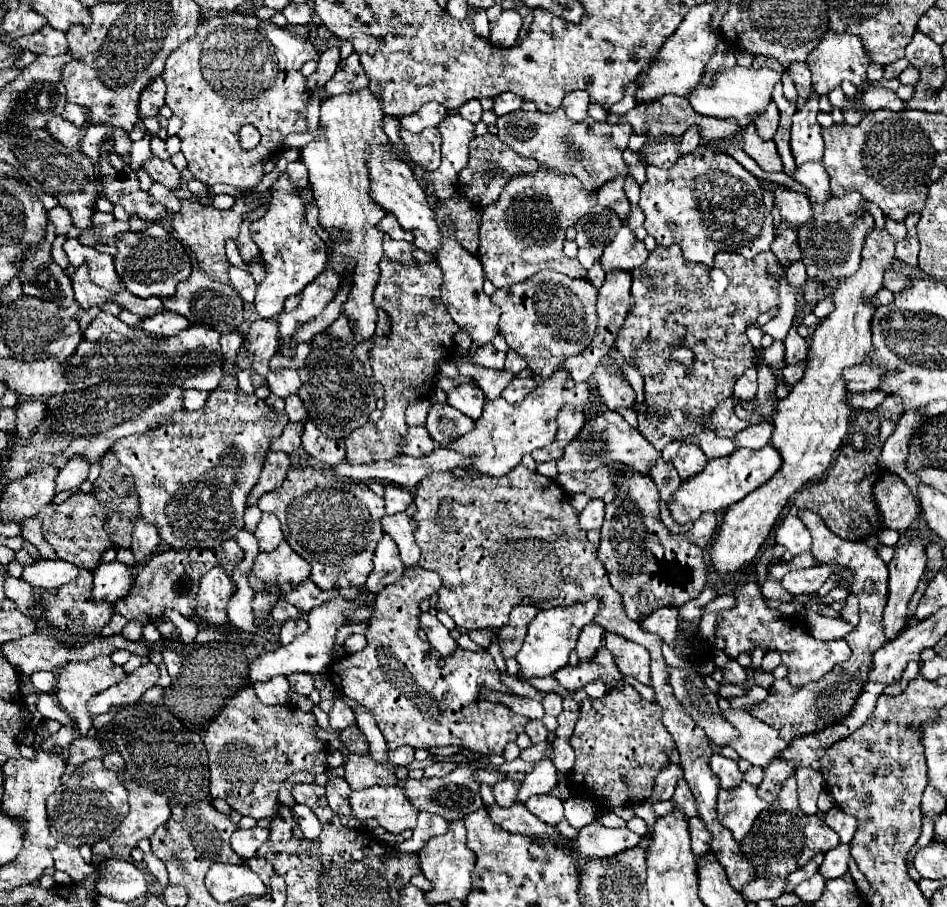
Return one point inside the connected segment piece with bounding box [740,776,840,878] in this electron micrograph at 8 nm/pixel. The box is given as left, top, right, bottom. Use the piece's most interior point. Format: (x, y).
(783, 838)

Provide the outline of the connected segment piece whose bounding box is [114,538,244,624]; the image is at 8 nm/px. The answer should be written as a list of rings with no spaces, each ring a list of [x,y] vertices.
[[[232,538],[228,542],[224,542],[218,548],[212,550],[182,550],[182,552],[174,552],[170,548],[160,548],[144,566],[142,570],[136,574],[134,578],[134,586],[132,590],[120,598],[120,602],[116,602],[114,612],[122,614],[126,620],[140,620],[140,622],[152,622],[158,620],[164,614],[164,608],[172,608],[176,612],[180,612],[186,618],[194,616],[194,608],[196,608],[196,590],[198,590],[198,582],[200,578],[212,570],[216,564],[224,566],[226,572],[232,572],[234,566],[244,558],[244,550],[238,546],[238,542]]]

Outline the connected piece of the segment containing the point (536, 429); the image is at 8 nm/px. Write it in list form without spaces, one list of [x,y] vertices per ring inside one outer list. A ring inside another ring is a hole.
[[[558,368],[550,380],[542,382],[532,390],[520,406],[508,404],[504,398],[496,398],[494,402],[486,402],[484,414],[476,420],[476,426],[472,432],[464,434],[462,438],[454,440],[448,448],[462,452],[464,456],[474,454],[476,460],[470,468],[456,468],[456,476],[468,474],[470,470],[478,470],[482,474],[490,476],[504,476],[510,474],[518,464],[524,454],[530,454],[538,448],[544,448],[554,442],[556,434],[556,416],[558,412],[568,404],[578,410],[586,410],[592,400],[592,388],[588,382],[580,382],[574,388],[566,388],[568,380],[568,370]]]

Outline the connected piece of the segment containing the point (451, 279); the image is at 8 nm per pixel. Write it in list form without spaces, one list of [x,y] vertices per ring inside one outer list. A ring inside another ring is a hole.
[[[412,162],[412,170],[414,170],[414,176],[416,180],[420,182],[426,198],[428,198],[428,204],[430,204],[430,210],[434,212],[434,218],[438,222],[438,230],[440,230],[440,236],[442,236],[442,246],[438,250],[438,264],[440,268],[444,270],[444,284],[442,284],[442,302],[446,304],[446,310],[450,312],[450,316],[454,318],[454,322],[466,330],[470,334],[470,338],[478,344],[478,346],[484,346],[488,344],[496,334],[498,334],[498,318],[500,318],[500,308],[494,306],[488,298],[488,294],[484,294],[482,290],[482,284],[484,284],[484,270],[482,270],[482,264],[478,258],[474,258],[468,250],[464,250],[460,246],[460,242],[456,240],[454,236],[454,226],[448,222],[448,216],[440,212],[442,208],[442,202],[432,194],[432,188],[426,186],[424,182],[424,170],[420,164],[414,164]]]

